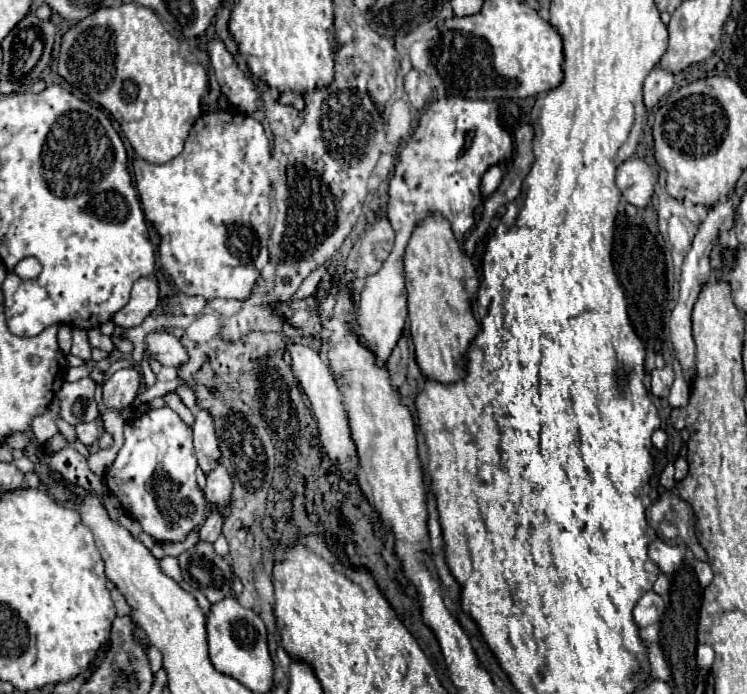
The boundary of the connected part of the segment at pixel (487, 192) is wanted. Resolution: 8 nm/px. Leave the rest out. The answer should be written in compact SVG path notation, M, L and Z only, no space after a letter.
M498 165L490 167L490 169L484 173L482 183L480 183L482 195L484 195L484 197L490 197L490 195L496 191L496 187L500 185L500 181L502 181L502 169L500 169Z

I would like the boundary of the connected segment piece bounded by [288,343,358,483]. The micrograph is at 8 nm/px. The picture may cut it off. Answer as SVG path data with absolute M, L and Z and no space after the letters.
M292 343L292 345L288 345L288 353L292 357L292 373L298 379L304 393L308 395L312 411L314 411L314 415L318 419L320 441L322 441L326 453L338 465L342 477L346 481L354 483L356 481L356 469L358 469L358 465L356 465L356 449L354 449L354 443L350 439L350 427L348 427L348 417L346 417L346 411L344 411L344 405L342 405L342 393L340 393L340 389L336 385L336 379L334 379L330 367L320 359L320 353L310 349L308 345Z

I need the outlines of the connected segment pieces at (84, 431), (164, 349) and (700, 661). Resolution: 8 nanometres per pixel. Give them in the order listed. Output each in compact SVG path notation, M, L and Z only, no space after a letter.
M92 421L92 423L80 423L80 425L76 427L78 439L80 439L84 445L88 445L88 447L98 441L100 433L102 433L102 429L100 429L100 425L96 425L96 421Z
M168 331L150 333L146 335L144 343L146 343L146 351L166 367L180 367L182 363L188 361L188 353L184 345Z
M699 644L696 649L697 666L705 671L709 671L714 662L715 655L713 648L706 644Z

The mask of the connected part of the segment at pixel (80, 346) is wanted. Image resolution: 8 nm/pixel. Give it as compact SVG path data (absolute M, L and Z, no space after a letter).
M74 329L74 341L72 341L72 355L90 361L90 343L88 343L88 335L84 329Z

